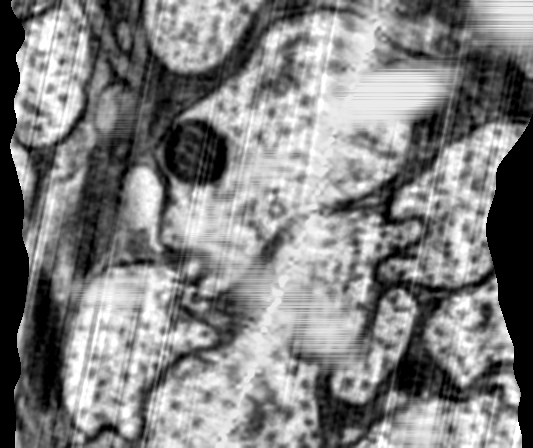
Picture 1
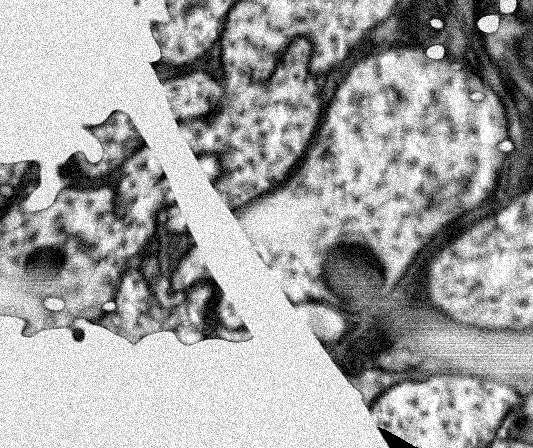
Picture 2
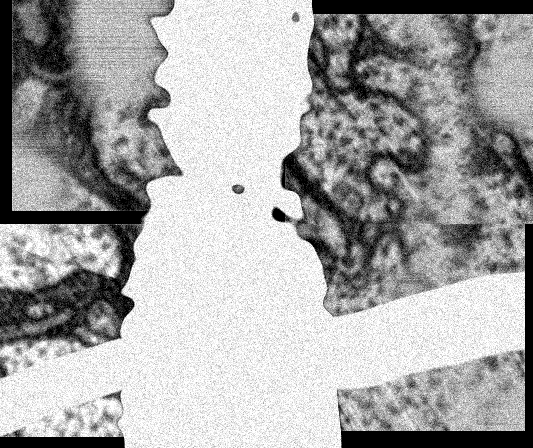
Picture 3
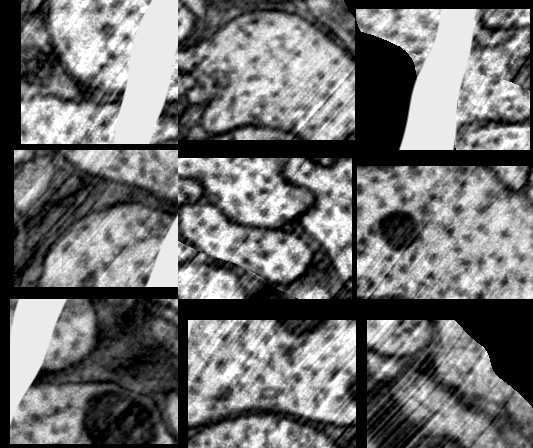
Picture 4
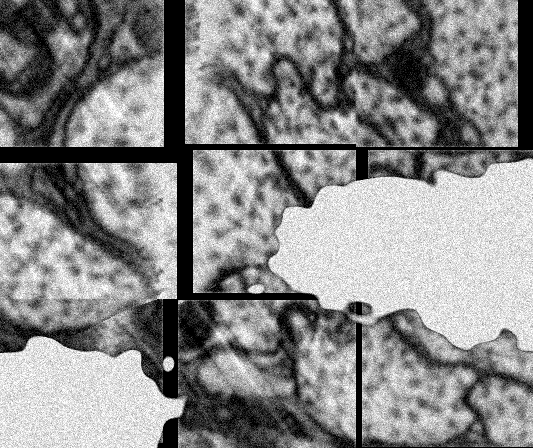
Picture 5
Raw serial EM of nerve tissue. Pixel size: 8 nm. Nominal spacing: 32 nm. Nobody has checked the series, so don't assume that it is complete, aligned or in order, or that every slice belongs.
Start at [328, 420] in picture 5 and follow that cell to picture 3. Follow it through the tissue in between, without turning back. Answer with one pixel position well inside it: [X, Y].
[394, 404]

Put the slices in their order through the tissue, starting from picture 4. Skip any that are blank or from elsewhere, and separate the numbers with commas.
4, 3, 2, 1, 5

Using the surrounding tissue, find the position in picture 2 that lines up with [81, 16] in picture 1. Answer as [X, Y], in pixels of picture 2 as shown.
[495, 386]

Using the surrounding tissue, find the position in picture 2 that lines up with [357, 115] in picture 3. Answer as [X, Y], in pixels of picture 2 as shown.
[237, 110]

